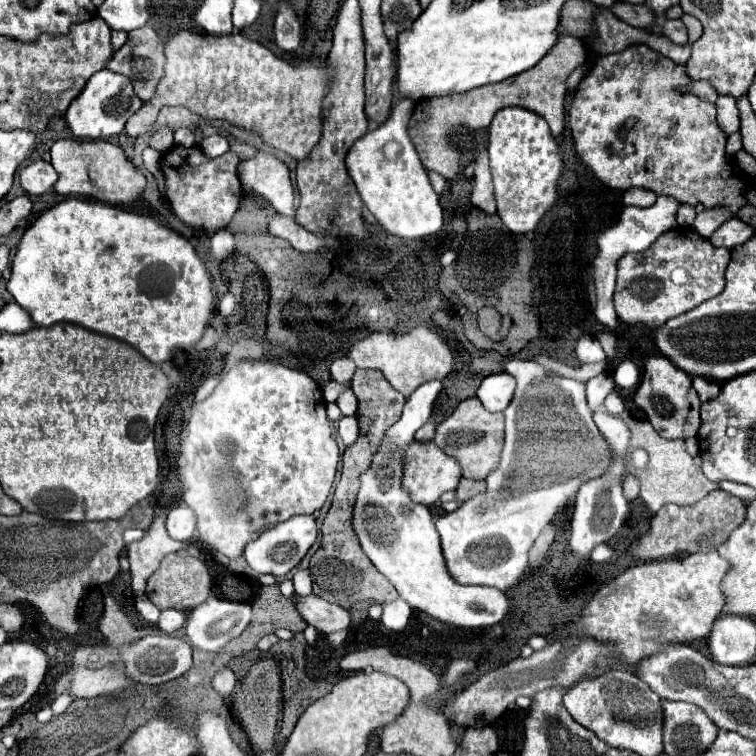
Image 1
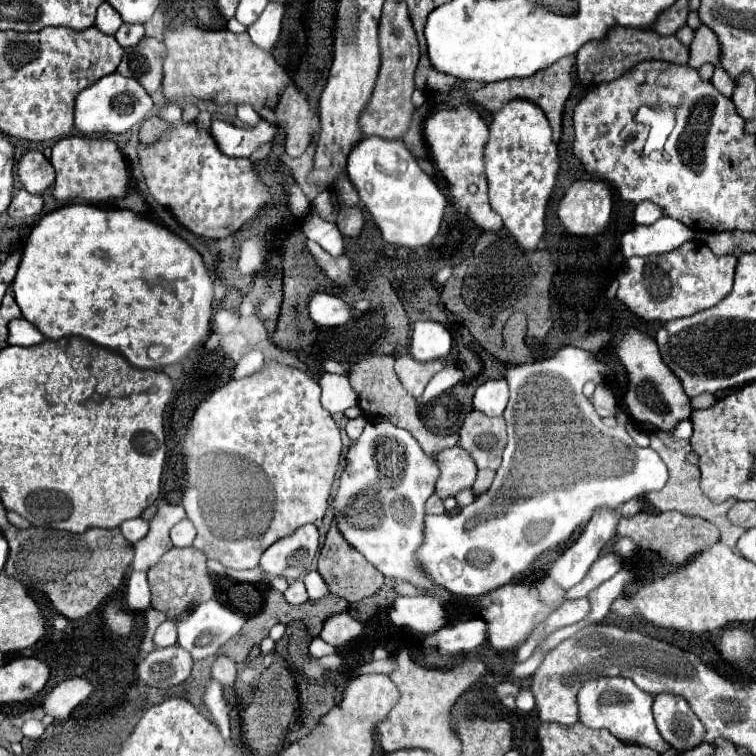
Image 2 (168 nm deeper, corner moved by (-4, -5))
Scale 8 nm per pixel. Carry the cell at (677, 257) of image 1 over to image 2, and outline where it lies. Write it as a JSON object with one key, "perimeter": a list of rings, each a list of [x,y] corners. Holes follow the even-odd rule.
{"perimeter":[[[688,241],[670,253],[656,255],[654,259],[632,257],[626,261],[626,271],[618,277],[618,299],[626,303],[634,315],[646,321],[688,317],[714,307],[732,291],[736,261],[734,255],[716,257],[702,241]]]}

